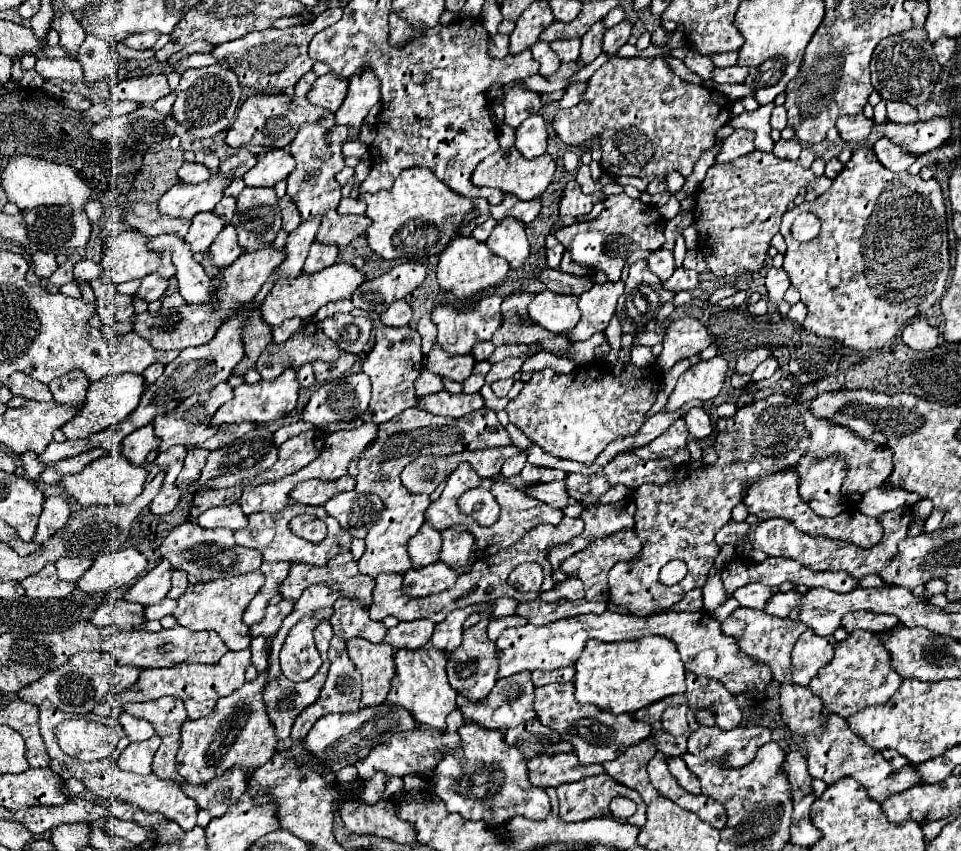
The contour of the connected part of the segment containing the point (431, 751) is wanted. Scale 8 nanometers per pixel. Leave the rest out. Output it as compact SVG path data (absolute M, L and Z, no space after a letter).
M456 708L446 720L446 726L448 726L446 732L438 734L438 730L434 730L434 728L414 728L414 730L406 730L406 732L396 732L390 736L390 740L386 740L384 744L378 744L362 762L356 762L354 766L358 768L358 774L364 780L372 780L376 772L384 772L386 776L398 776L398 778L412 774L412 776L420 776L424 780L432 780L436 764L446 754L450 754L462 746L458 730L464 724L466 724L466 720L464 720L462 712Z

